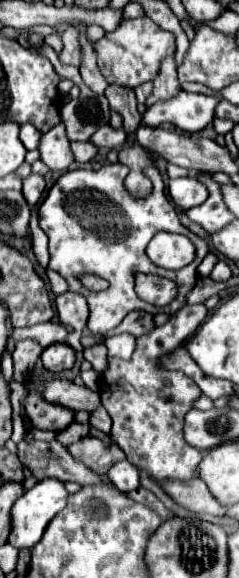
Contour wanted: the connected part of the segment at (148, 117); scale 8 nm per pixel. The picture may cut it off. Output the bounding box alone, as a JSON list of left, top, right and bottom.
[141,91,221,133]

